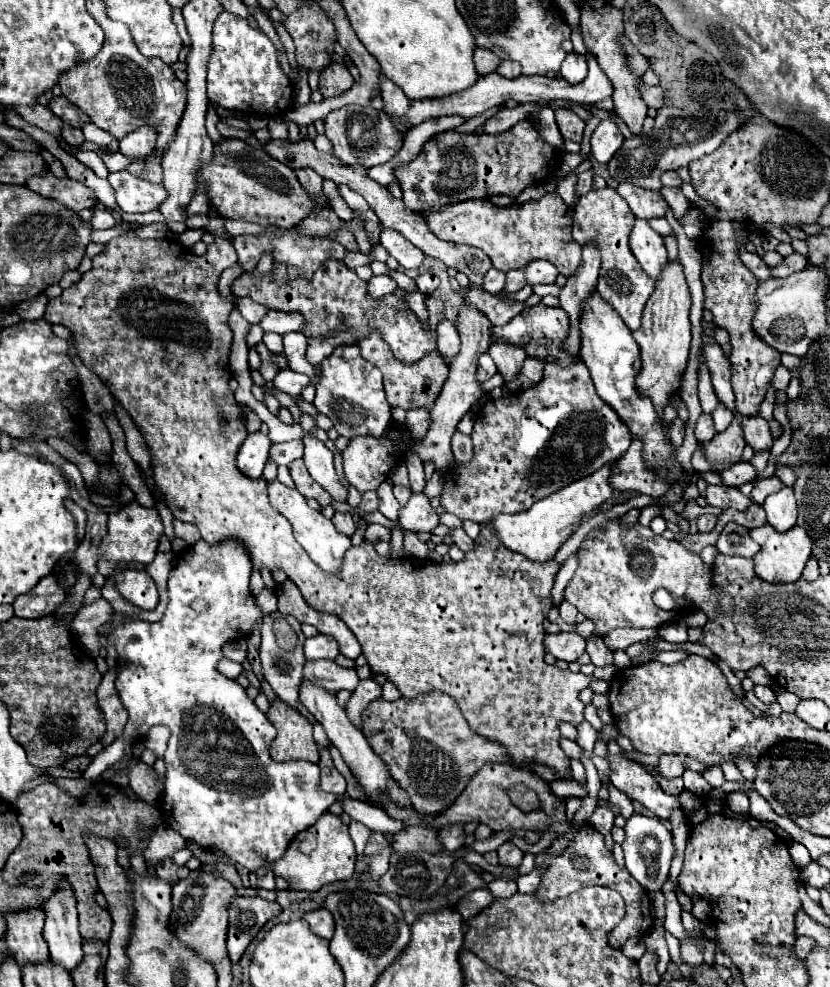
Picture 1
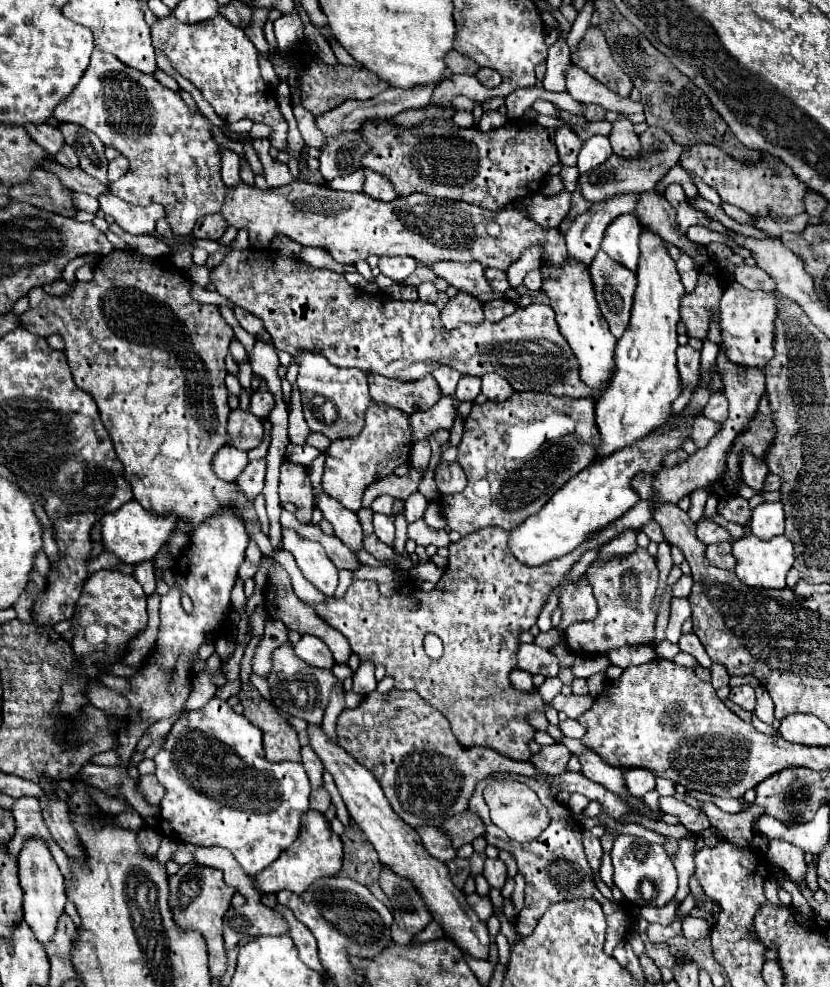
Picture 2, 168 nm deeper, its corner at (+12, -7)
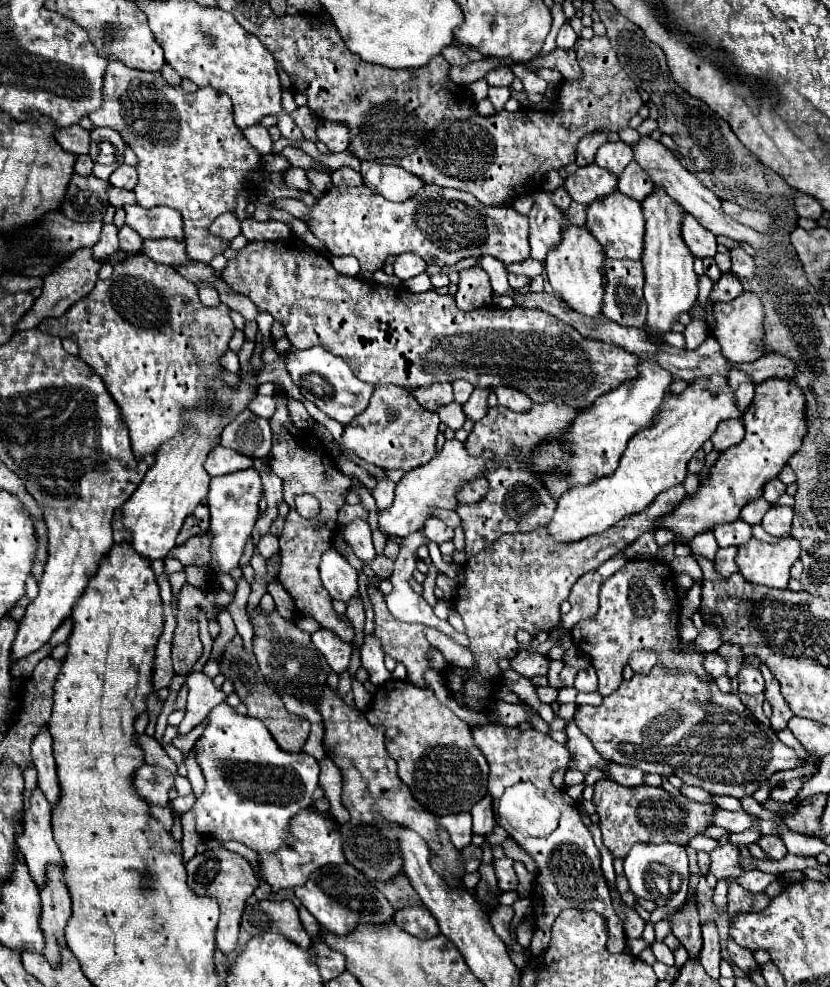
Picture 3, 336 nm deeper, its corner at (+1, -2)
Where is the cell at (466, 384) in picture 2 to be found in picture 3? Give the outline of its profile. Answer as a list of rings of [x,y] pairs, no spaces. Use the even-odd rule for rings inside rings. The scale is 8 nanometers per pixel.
[[[475,388],[471,398],[463,404],[463,410],[465,410],[465,416],[471,418],[473,422],[481,420],[481,416],[487,412],[487,396],[489,396],[489,388]]]

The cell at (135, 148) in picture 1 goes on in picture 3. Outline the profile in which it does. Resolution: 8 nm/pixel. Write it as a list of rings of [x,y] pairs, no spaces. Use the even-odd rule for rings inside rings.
[[[121,164],[121,166],[111,174],[109,182],[111,182],[113,186],[125,188],[125,190],[133,190],[133,186],[137,184],[137,170],[135,170],[135,166]]]

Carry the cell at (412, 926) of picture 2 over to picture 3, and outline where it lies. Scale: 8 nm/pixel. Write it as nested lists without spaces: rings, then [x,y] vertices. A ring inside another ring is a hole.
[[[425,906],[405,908],[405,910],[401,910],[393,916],[393,922],[401,930],[409,932],[411,936],[417,936],[417,938],[423,938],[423,940],[433,938],[433,936],[439,934],[439,924]]]

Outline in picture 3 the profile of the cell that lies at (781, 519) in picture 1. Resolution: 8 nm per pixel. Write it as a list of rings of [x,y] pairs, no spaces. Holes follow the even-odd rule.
[[[771,506],[769,512],[765,514],[761,526],[771,536],[787,536],[791,530],[791,520],[793,520],[791,506]]]

